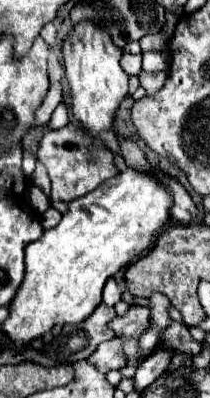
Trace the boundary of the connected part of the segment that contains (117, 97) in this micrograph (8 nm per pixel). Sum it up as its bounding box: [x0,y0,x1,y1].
[64,21,128,139]

